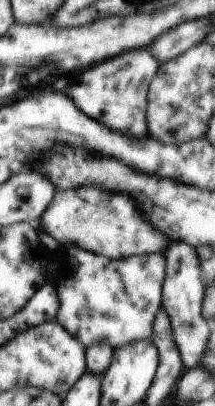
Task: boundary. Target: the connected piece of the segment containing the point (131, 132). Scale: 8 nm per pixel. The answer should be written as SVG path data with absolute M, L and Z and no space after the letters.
M148 49L122 52L113 58L101 61L76 75L66 87L66 97L78 105L86 117L94 117L106 129L126 134L133 138L146 138L147 89L156 73L158 63Z

